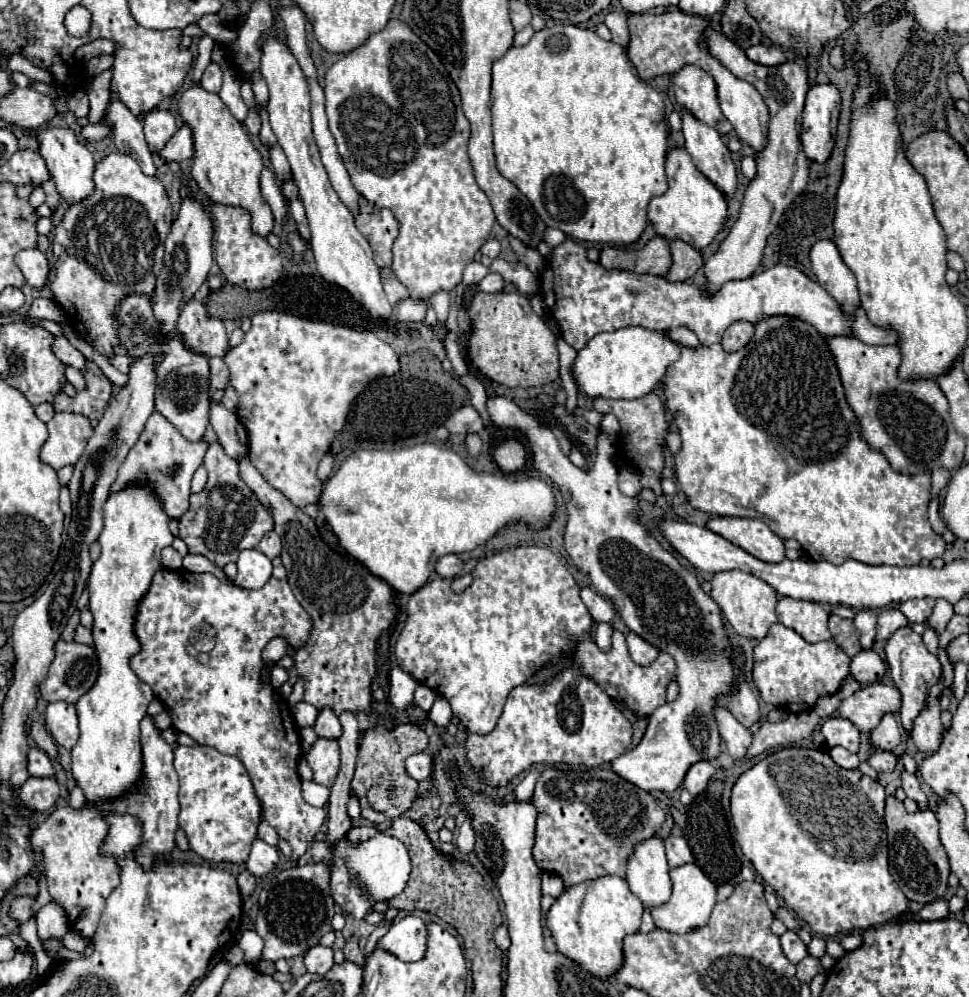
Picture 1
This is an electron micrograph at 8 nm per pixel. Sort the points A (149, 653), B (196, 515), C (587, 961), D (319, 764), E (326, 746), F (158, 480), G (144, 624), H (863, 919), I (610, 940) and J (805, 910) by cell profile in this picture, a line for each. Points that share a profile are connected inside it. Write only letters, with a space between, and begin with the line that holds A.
A G
B
C I
D E
F
H J

